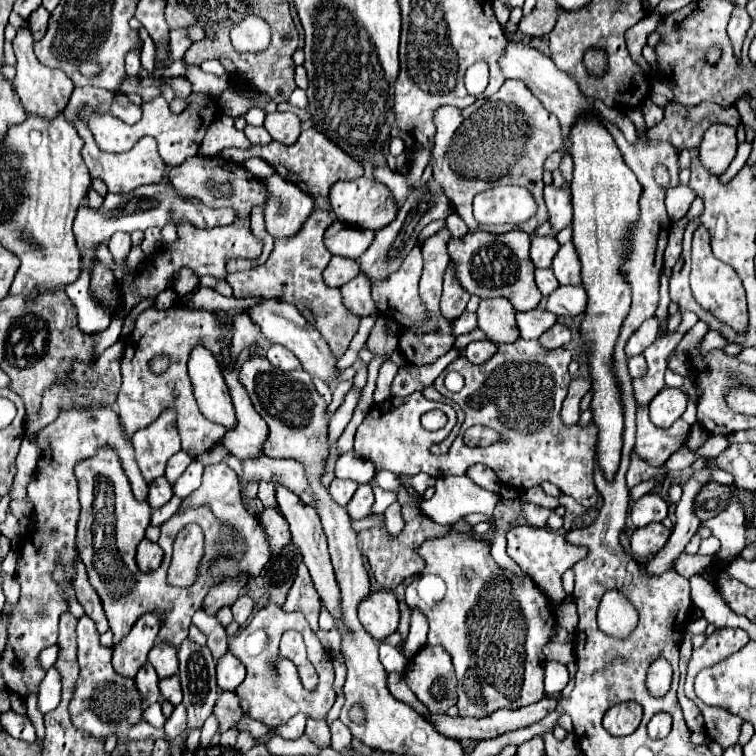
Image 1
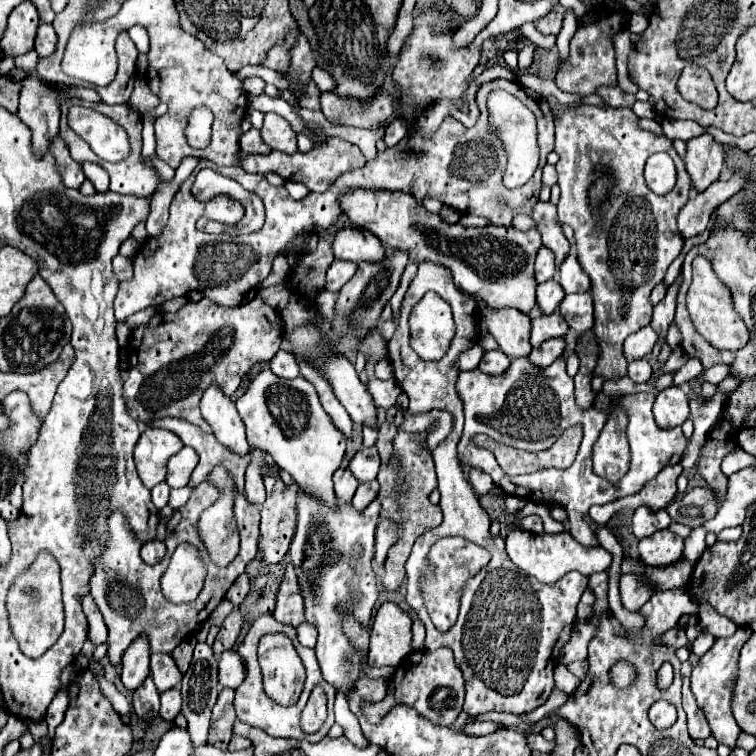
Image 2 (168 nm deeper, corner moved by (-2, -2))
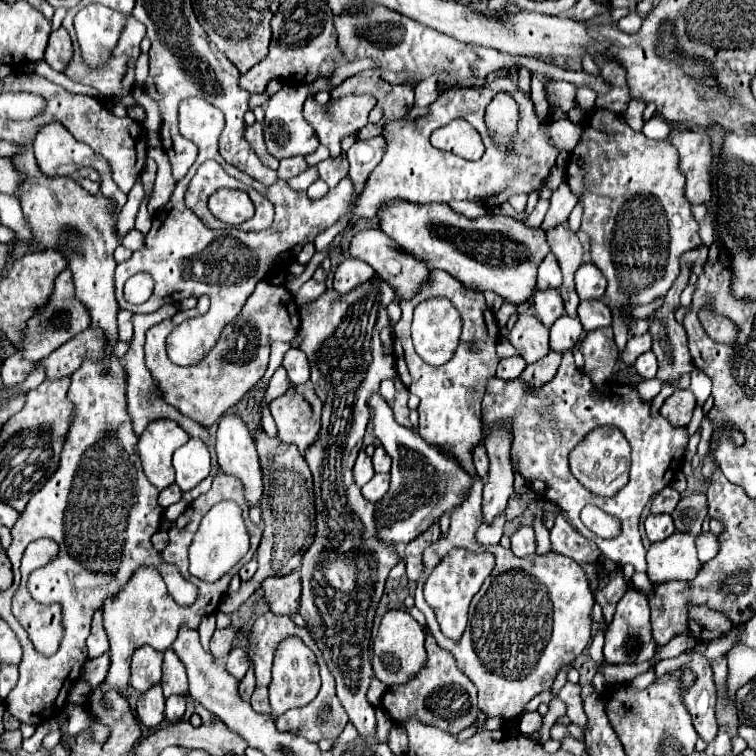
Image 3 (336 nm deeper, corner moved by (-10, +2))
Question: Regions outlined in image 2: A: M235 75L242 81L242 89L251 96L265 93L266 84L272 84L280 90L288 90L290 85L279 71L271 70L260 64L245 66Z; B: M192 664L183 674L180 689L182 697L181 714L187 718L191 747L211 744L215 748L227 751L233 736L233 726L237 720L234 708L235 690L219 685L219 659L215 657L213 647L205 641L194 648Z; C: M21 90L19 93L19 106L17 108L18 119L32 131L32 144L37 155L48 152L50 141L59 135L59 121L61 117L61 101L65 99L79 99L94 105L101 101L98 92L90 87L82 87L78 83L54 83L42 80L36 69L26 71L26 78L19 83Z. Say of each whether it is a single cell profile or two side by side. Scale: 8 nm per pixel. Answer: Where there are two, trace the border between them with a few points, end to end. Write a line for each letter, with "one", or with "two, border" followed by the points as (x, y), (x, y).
A: two, border (241, 80), (247, 76), (256, 75), (267, 83)
B: two, border (220, 688), (210, 713), (207, 742)
C: one

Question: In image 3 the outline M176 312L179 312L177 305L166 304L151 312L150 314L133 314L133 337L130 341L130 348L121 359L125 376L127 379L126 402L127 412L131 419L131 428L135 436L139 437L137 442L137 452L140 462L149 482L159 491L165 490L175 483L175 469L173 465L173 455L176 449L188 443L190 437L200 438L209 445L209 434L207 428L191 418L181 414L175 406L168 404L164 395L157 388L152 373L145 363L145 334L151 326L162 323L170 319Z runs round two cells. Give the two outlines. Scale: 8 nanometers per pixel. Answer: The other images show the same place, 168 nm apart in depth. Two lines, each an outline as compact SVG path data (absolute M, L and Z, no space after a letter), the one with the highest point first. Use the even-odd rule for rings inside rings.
M166 304L151 312L150 314L133 314L132 323L133 323L133 337L130 341L130 348L126 352L125 356L121 359L123 363L123 368L125 371L125 376L127 379L126 387L126 402L127 402L127 412L130 415L131 419L131 428L135 436L140 437L141 432L146 430L147 424L149 421L160 419L160 417L168 417L169 420L175 420L178 424L181 424L182 428L187 429L187 432L191 437L200 438L205 444L209 445L209 434L207 428L201 424L197 424L196 421L191 418L187 418L181 414L175 406L168 404L164 395L157 388L157 384L154 381L152 373L150 373L149 368L147 368L145 363L145 334L151 326L162 323L164 320L170 319L171 316L174 316L176 312L179 312L177 305Z
M160 417L149 421L137 442L140 462L149 482L159 491L175 483L173 455L190 440L187 429L175 420Z

